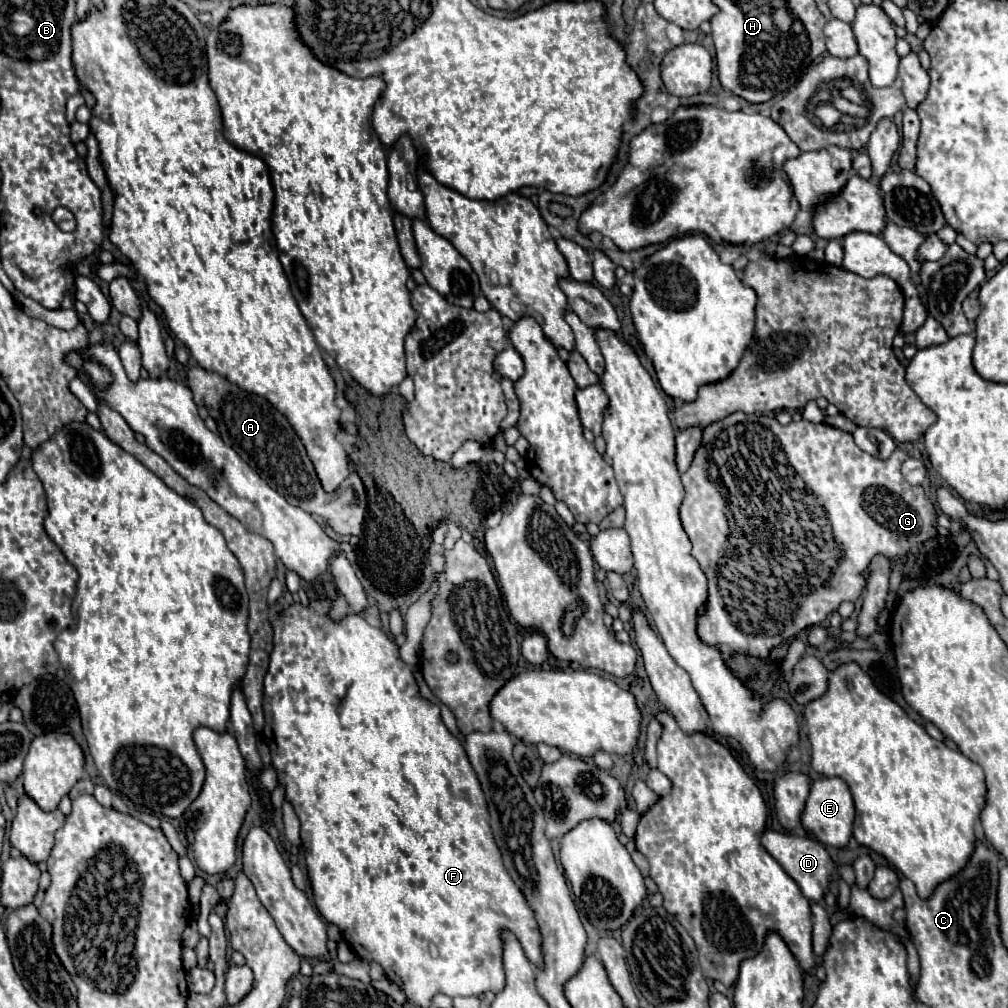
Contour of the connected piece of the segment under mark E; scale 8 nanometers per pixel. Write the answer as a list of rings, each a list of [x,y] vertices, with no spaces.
[[[822,777],[814,781],[810,787],[810,797],[802,813],[802,827],[808,837],[828,847],[846,847],[852,837],[854,815],[856,815],[856,809],[854,809],[854,801],[852,801],[848,785],[838,777]]]

